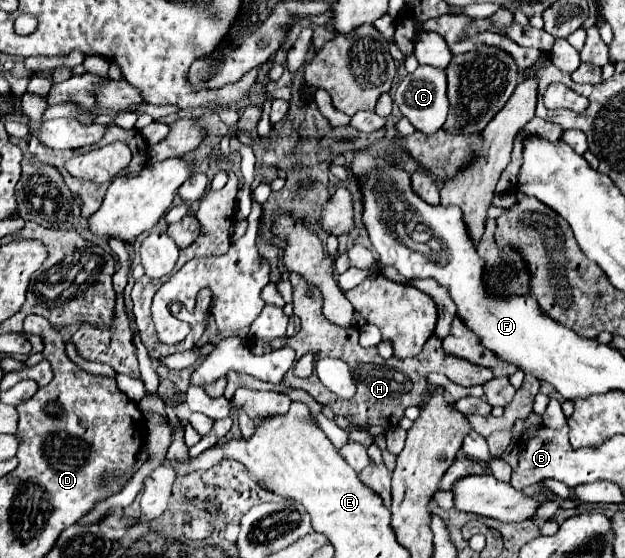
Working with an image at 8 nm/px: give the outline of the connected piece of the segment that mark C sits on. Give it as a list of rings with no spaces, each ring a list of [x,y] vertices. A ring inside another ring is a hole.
[[[418,65],[414,73],[408,73],[402,83],[396,89],[394,103],[398,105],[400,113],[422,133],[430,135],[436,133],[448,115],[448,103],[446,103],[446,71],[436,69],[430,65]]]

